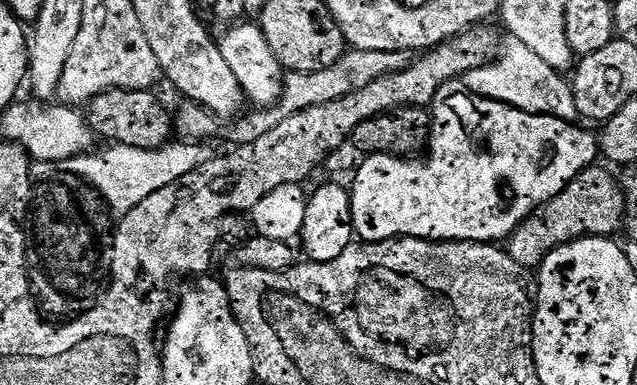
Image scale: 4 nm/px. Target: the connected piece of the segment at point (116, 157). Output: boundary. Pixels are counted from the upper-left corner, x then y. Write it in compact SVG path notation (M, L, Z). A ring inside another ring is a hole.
M174 142L157 150L130 148L129 145L112 144L106 147L108 148L106 150L100 152L96 150L78 157L67 158L65 161L33 161L30 164L31 178L33 183L39 184L41 182L55 181L57 176L79 177L91 183L103 196L113 215L121 218L133 211L148 196L152 196L154 192L158 192L161 188L166 188L167 185L174 183L175 180L180 180L182 176L189 175L190 172L201 167L202 164L208 162L214 156L213 150L206 148L208 147L207 145L196 142L180 142L178 144Z

